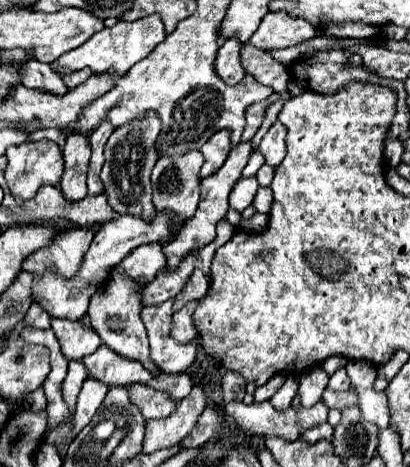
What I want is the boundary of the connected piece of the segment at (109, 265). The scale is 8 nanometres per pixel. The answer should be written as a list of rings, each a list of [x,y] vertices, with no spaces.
[[[158,213],[156,221],[146,223],[142,217],[134,215],[118,215],[100,225],[88,253],[82,259],[82,265],[76,275],[60,277],[58,273],[36,273],[36,297],[34,303],[40,303],[52,317],[64,319],[82,319],[88,311],[88,301],[96,289],[110,277],[110,271],[128,255],[132,249],[144,243],[158,243],[162,239],[172,237],[172,227],[168,221],[168,213]]]

